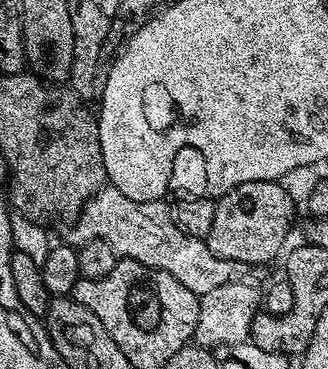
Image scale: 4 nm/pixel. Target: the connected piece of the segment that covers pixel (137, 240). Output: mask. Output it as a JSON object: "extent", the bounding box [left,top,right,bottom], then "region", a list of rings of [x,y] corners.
{"extent":[67,186,253,297],"region":[[[105,186],[84,205],[76,217],[67,239],[79,246],[91,240],[106,242],[116,252],[117,257],[134,262],[142,262],[142,266],[150,266],[154,270],[166,270],[186,290],[201,297],[210,294],[217,286],[226,286],[239,280],[247,281],[253,265],[246,262],[234,262],[230,258],[218,258],[208,249],[207,243],[199,236],[186,234],[172,217],[167,203],[151,200],[150,202],[134,202],[134,198],[126,198],[122,190]]]}

